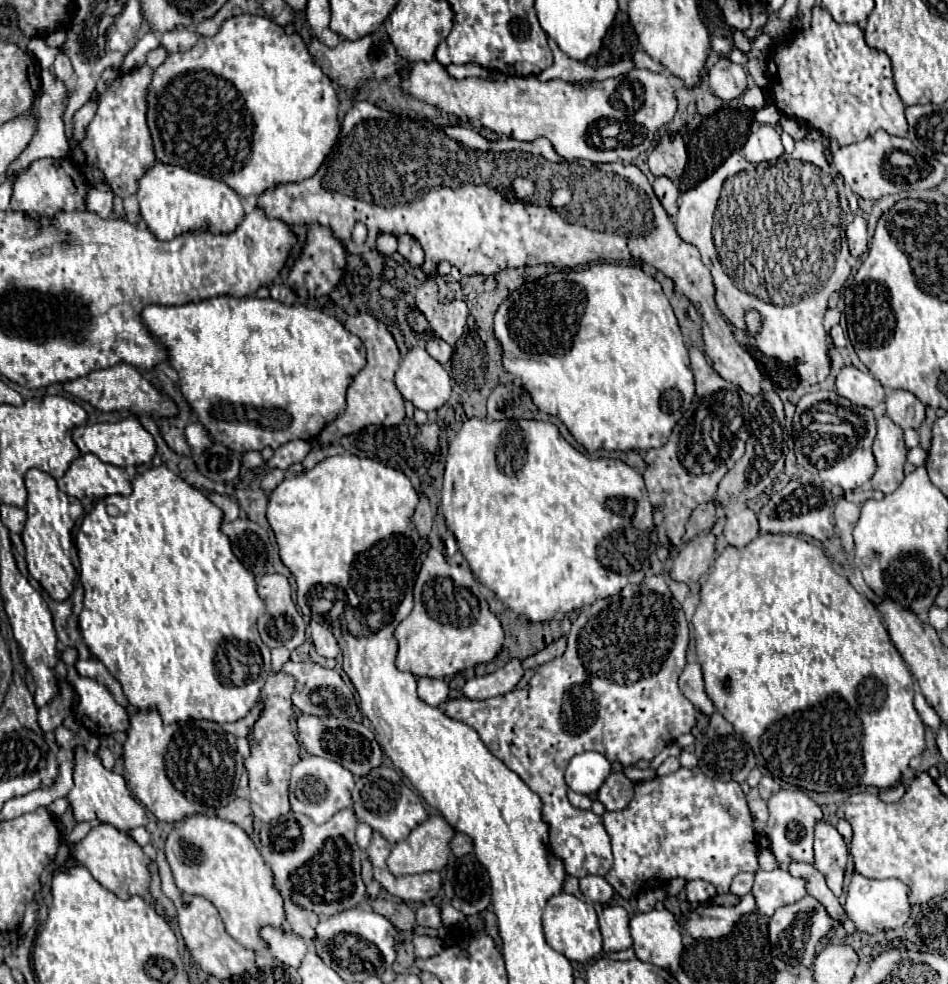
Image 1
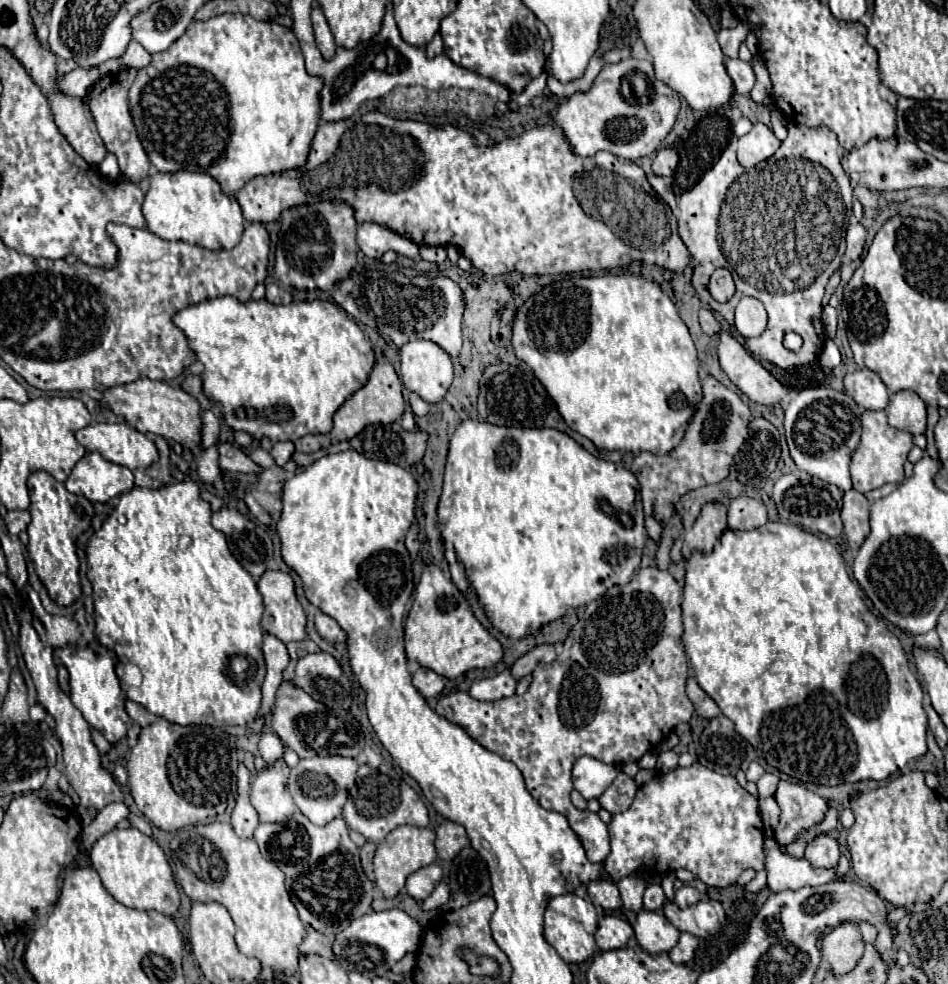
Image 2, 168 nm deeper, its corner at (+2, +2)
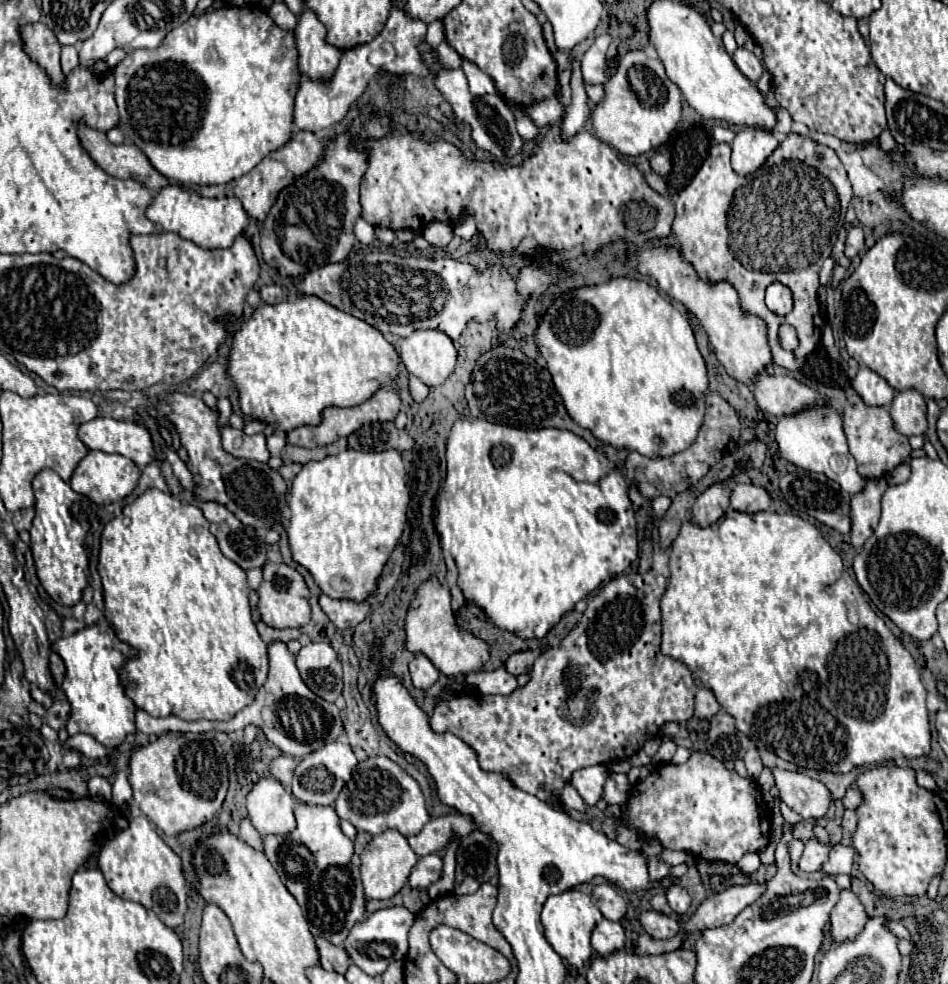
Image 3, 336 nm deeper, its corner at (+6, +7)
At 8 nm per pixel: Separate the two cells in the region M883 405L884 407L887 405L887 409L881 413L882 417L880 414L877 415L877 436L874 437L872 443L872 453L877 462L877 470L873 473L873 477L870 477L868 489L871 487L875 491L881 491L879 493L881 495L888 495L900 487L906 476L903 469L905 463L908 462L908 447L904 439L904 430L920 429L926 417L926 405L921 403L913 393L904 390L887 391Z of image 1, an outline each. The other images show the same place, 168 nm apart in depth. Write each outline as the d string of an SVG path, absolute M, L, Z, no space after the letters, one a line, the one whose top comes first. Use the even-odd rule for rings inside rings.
M904 390L887 391L883 402L884 412L893 424L901 429L920 429L926 417L926 405L921 403L913 393Z
M885 412L877 415L877 436L872 443L872 453L877 462L877 470L870 477L868 489L881 491L888 495L900 487L904 481L904 467L908 462L908 447L904 439L904 430L893 424Z

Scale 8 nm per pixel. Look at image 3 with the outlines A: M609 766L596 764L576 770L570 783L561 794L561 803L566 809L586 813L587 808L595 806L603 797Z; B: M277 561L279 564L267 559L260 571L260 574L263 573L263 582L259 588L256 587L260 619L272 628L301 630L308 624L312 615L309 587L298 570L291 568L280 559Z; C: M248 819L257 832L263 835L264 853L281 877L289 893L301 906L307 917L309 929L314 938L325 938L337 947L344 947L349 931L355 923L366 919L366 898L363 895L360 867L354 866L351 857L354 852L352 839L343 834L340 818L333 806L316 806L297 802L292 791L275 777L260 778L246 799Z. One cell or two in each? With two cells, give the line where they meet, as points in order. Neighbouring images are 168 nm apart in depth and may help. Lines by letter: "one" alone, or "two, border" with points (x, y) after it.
A: two, border (570, 783), (578, 795), (588, 806)
B: one
C: two, border (297, 802), (293, 809), (295, 828), (285, 834), (265, 834), (263, 836)

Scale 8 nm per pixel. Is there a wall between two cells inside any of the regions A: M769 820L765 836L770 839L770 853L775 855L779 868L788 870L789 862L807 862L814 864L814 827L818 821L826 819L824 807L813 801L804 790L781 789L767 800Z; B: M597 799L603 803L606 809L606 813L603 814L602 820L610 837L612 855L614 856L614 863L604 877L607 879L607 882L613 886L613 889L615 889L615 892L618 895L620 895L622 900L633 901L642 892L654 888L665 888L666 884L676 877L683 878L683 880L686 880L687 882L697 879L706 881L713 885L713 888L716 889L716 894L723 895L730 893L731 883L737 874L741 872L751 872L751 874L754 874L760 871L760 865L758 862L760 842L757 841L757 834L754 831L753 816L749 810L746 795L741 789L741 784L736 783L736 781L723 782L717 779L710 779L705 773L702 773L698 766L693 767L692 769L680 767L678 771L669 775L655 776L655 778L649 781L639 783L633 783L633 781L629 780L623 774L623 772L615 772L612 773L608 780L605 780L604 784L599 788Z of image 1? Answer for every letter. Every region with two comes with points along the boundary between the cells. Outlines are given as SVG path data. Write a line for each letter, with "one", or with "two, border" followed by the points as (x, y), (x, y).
A: one
B: two, border (636, 783), (633, 787), (632, 798), (627, 806), (620, 810), (606, 811)

